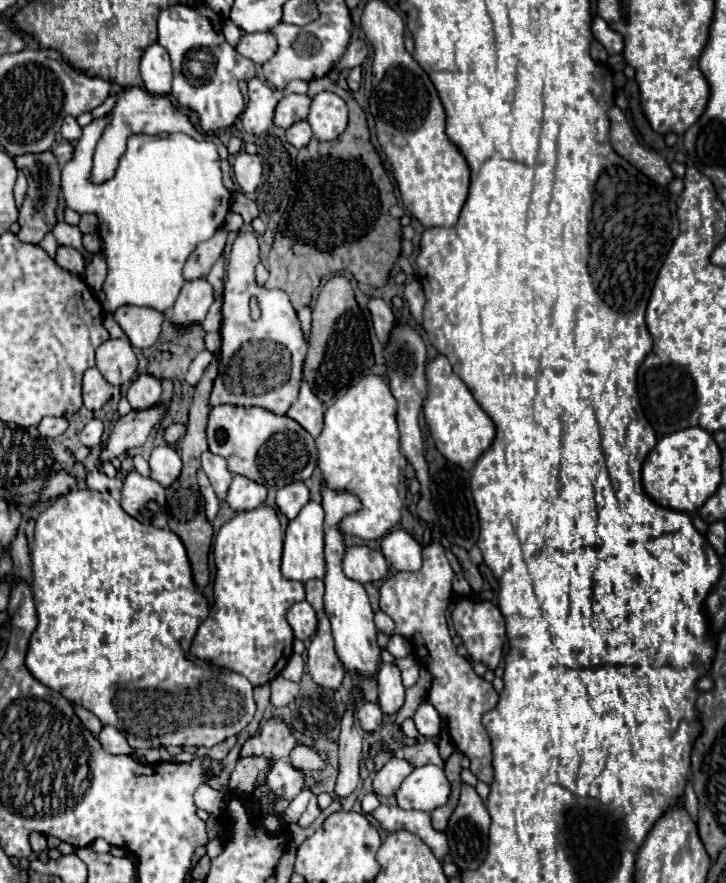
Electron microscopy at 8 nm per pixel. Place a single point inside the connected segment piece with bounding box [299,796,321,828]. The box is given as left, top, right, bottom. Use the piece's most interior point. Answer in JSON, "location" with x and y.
{"location":[312,812]}

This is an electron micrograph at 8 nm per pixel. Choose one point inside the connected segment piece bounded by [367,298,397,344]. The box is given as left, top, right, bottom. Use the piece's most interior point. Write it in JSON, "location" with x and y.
{"location":[383,318]}

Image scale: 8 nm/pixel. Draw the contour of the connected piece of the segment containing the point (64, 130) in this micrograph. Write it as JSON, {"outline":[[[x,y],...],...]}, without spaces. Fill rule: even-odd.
{"outline":[[[65,116],[63,126],[61,126],[61,136],[63,136],[65,140],[69,140],[69,142],[79,140],[79,136],[81,136],[81,126],[77,124],[77,120],[75,120],[73,116]]]}

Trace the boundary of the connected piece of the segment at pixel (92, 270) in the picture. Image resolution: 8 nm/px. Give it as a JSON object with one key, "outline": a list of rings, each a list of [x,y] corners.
{"outline":[[[95,254],[87,264],[85,264],[85,282],[93,292],[101,292],[101,286],[105,282],[107,266],[105,258],[101,254]]]}

